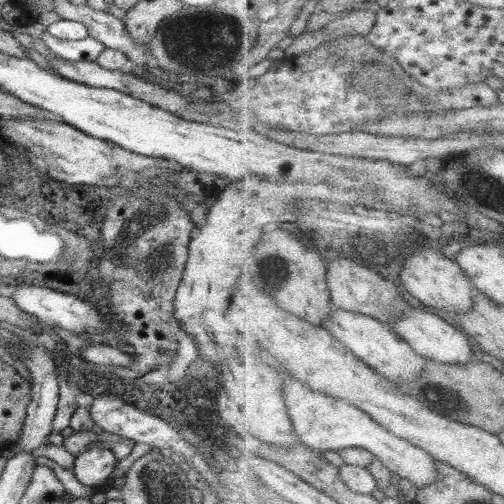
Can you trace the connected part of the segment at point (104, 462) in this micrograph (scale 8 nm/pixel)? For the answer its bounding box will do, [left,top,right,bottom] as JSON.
[73,447,117,489]

